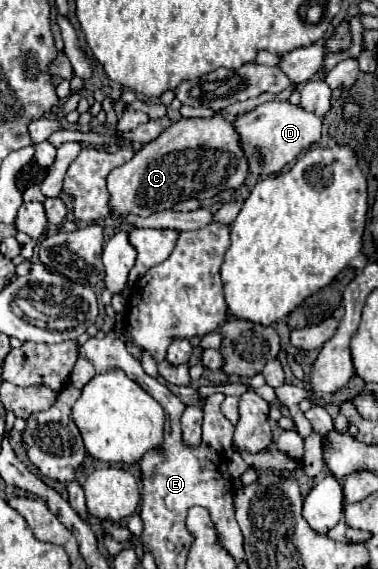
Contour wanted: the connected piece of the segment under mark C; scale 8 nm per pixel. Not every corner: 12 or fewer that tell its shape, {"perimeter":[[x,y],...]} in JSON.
{"perimeter":[[181,117],[107,177],[115,217],[239,189],[233,121]]}

